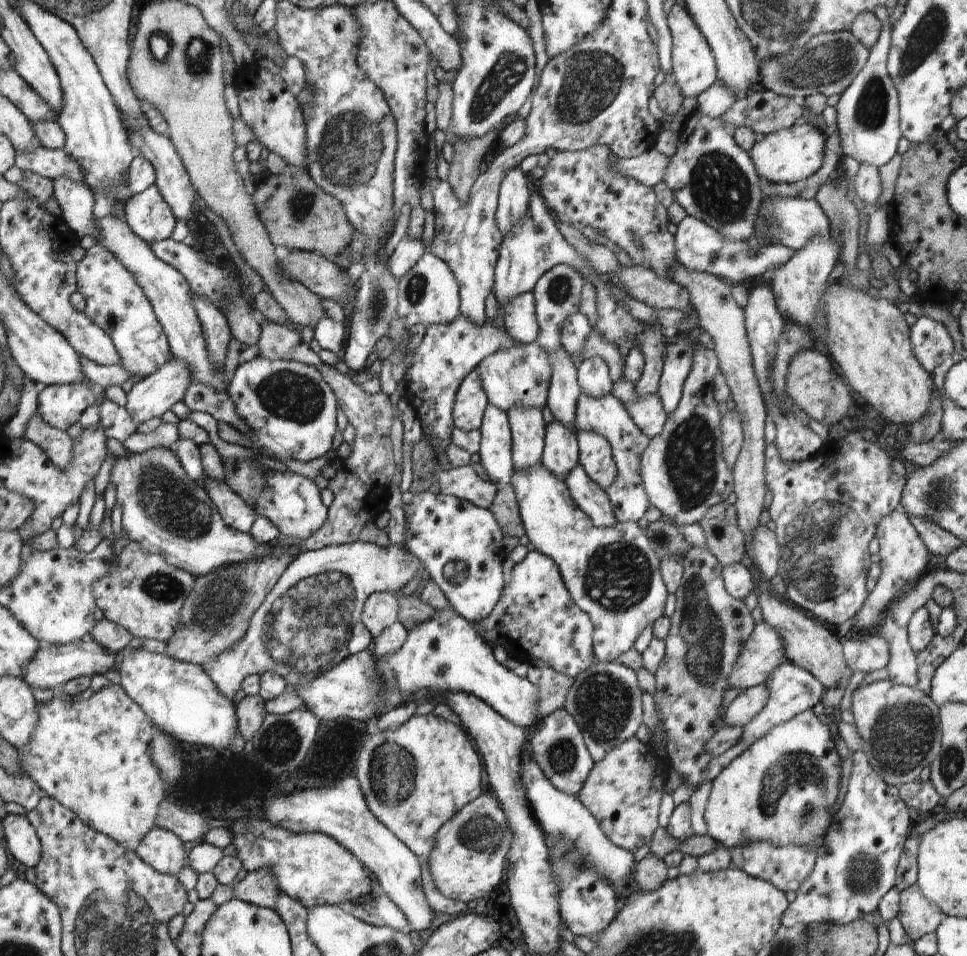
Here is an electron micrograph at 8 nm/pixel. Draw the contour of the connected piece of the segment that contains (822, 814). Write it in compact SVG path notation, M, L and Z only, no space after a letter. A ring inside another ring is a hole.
M811 709L805 710L799 715L794 716L793 719L772 727L770 731L761 736L752 746L732 760L728 766L725 766L722 772L711 782L711 793L709 794L703 814L707 824L707 835L713 838L719 845L729 850L732 847L738 847L740 843L753 843L754 841L768 841L777 847L802 844L807 849L814 849L820 846L826 829L829 827L830 817L832 817L829 810L832 809L833 804L836 804L836 798L840 794L840 788L842 788L842 762L843 759L838 755L838 751L836 751L833 734L829 726L822 724Z

